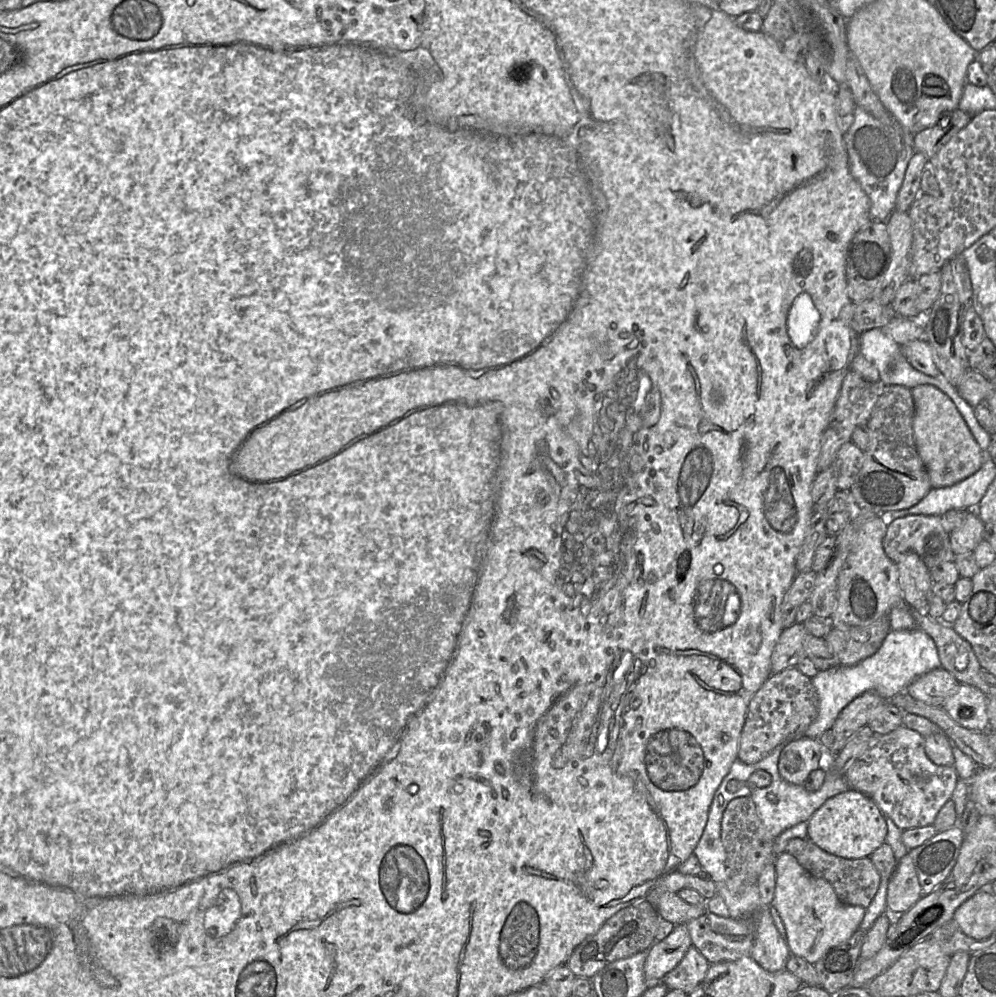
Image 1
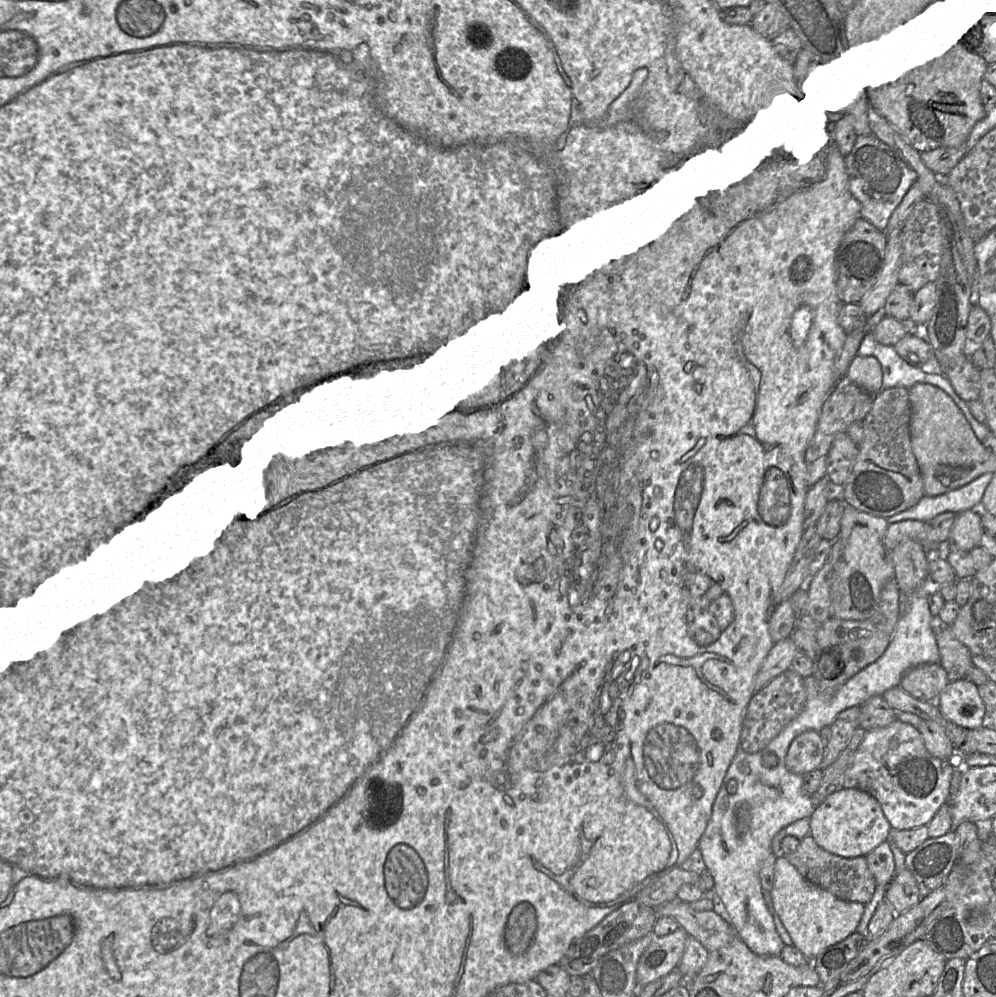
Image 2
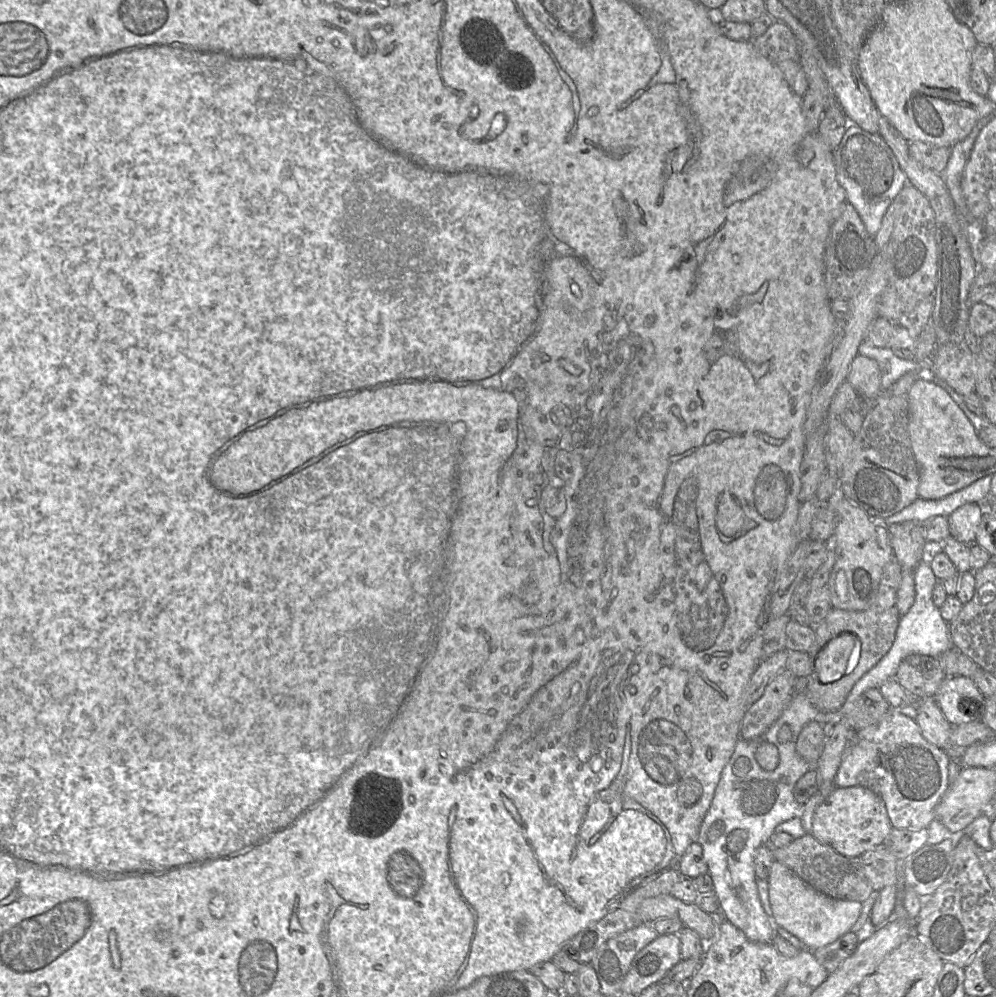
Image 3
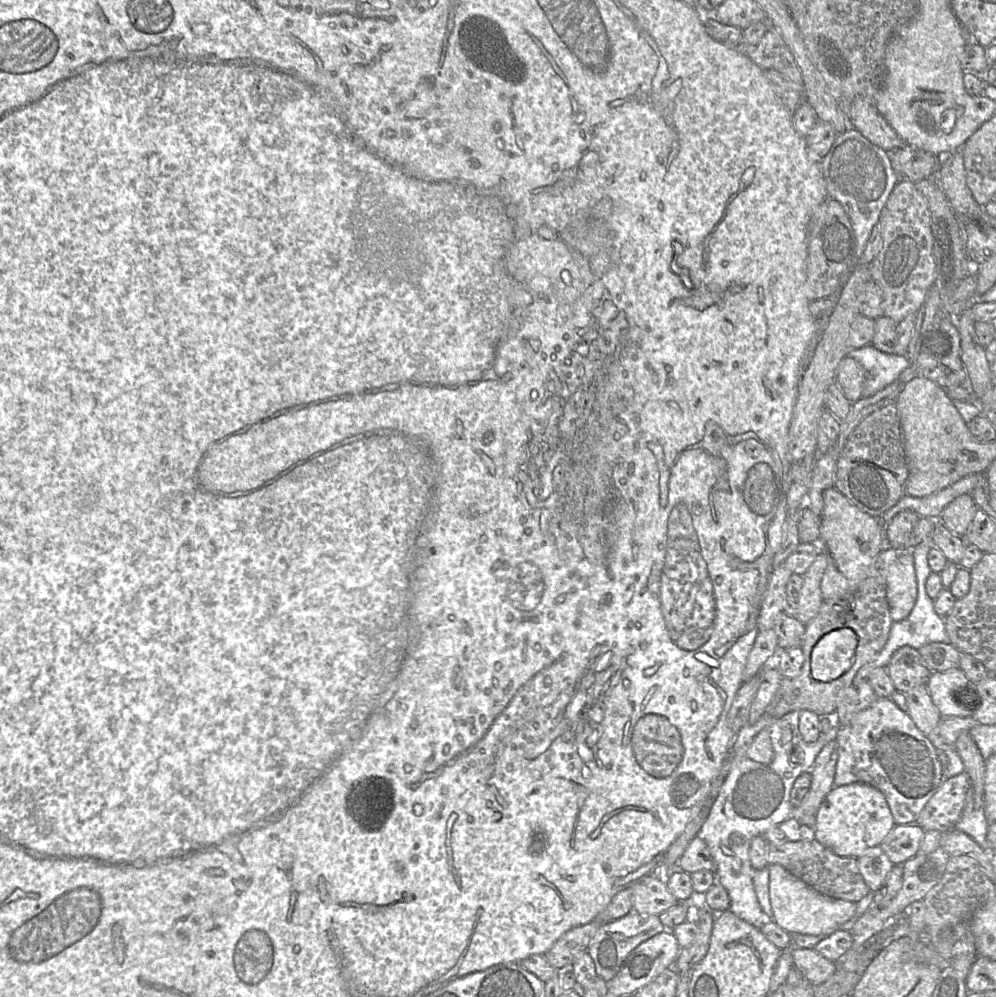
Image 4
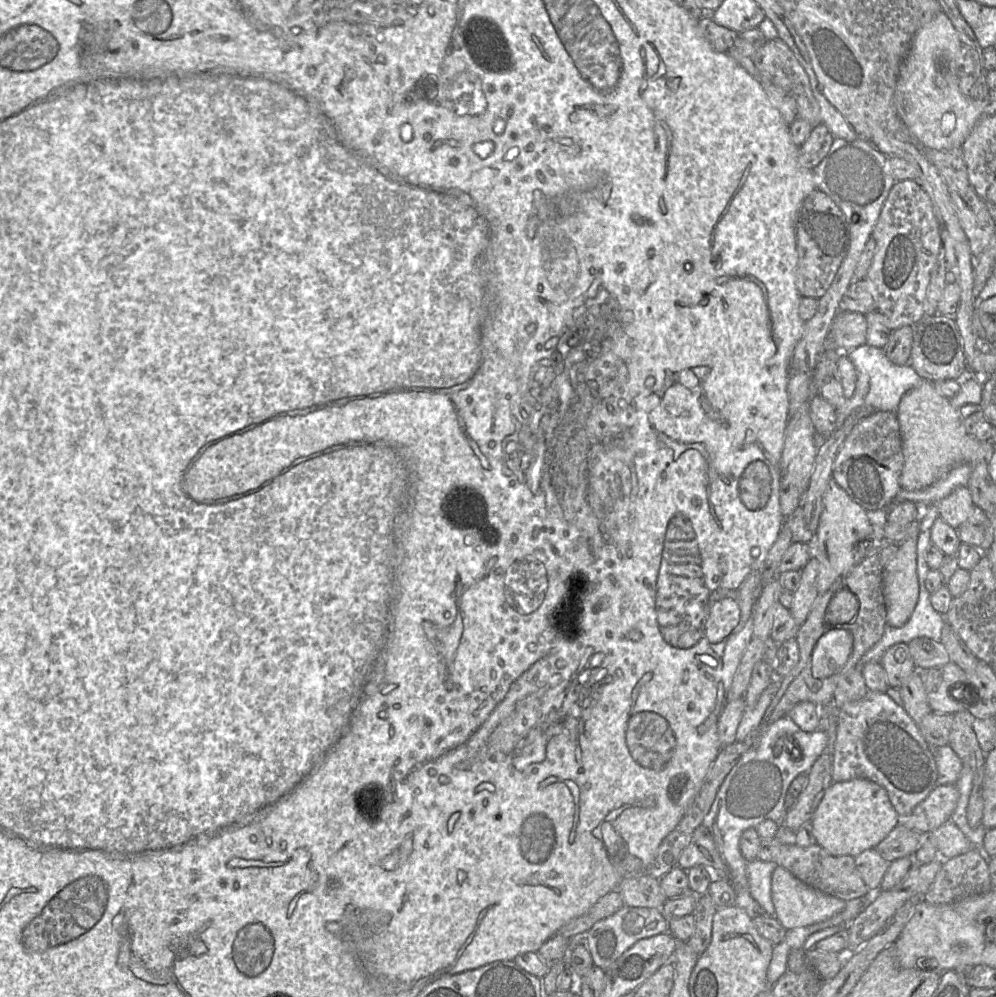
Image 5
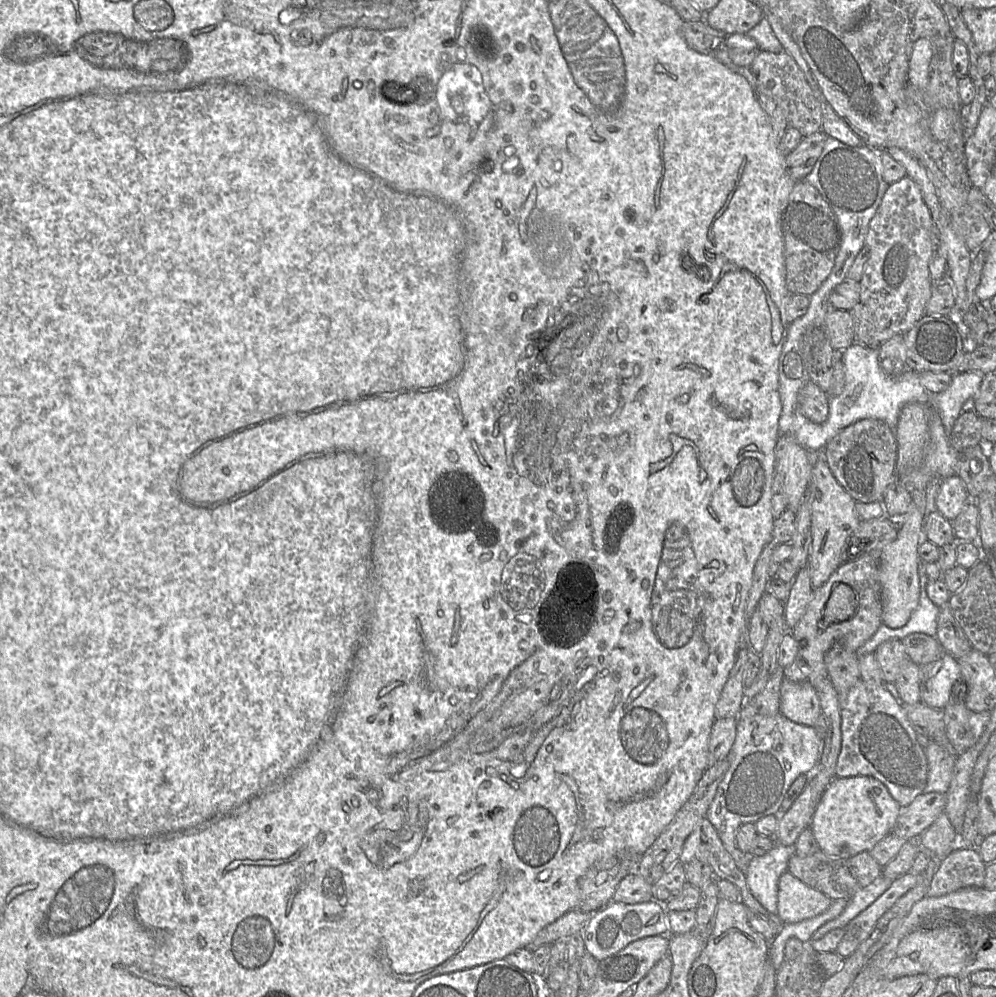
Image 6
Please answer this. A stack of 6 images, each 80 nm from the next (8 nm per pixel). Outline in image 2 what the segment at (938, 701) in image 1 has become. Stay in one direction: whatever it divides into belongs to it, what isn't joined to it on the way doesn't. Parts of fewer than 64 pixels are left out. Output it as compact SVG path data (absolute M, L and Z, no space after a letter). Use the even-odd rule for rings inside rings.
M940 663L920 664L905 672L899 686L920 701L935 702L950 681Z

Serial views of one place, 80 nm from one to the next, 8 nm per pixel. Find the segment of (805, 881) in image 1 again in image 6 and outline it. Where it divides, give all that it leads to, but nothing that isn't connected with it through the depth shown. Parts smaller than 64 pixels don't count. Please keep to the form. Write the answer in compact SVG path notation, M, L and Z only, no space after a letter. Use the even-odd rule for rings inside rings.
M789 871L779 878L777 915L784 924L815 917L827 910L831 902L828 896L806 885Z

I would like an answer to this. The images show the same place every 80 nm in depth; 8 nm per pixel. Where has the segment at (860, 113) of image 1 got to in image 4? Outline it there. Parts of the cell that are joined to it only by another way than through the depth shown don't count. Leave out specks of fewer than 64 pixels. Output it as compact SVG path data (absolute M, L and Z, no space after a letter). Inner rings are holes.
M853 126L837 135L830 151L820 160L820 167L828 197L838 201L850 219L856 239L856 253L860 258L901 177L892 166L890 152L870 142Z

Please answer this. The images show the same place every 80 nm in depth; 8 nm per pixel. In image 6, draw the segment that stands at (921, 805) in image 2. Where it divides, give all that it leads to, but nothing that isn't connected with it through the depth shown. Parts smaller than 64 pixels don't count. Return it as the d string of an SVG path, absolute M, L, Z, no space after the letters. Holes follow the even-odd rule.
M862 679L846 692L839 693L838 702L841 714L841 749L837 759L835 777L873 776L887 787L891 796L901 807L909 805L923 793L928 778L928 762L903 704L893 697L884 684L870 684Z

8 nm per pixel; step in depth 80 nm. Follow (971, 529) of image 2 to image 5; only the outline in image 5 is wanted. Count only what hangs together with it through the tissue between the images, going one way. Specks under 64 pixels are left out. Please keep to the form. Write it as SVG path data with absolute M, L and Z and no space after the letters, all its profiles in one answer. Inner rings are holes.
M961 486L938 503L939 517L958 529L967 521L974 507L970 491Z

